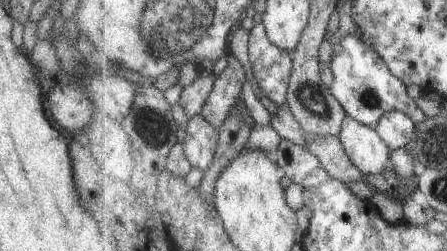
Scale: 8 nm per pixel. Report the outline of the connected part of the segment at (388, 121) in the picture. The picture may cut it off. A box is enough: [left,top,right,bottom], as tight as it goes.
[377,110,417,150]

